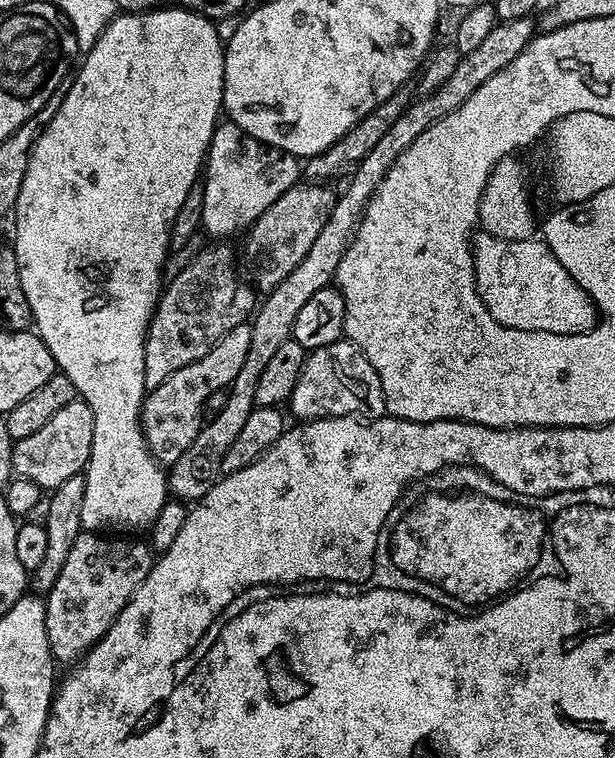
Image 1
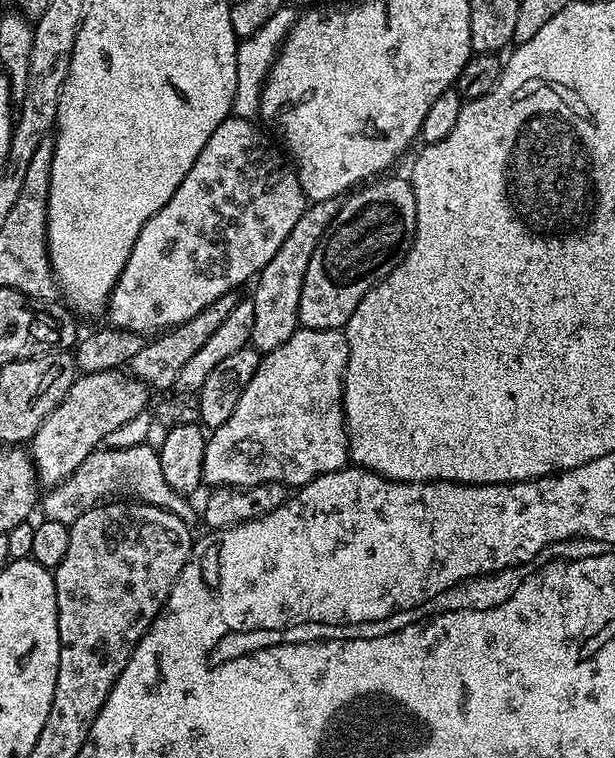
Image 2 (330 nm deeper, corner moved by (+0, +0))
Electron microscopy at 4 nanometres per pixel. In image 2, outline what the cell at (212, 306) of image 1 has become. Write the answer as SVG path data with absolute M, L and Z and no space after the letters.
M123 371L86 372L77 375L66 398L38 426L38 434L30 442L32 465L36 468L36 479L45 489L51 489L70 478L87 456L101 447L106 434L134 418L134 414L149 407L150 389L131 374Z

